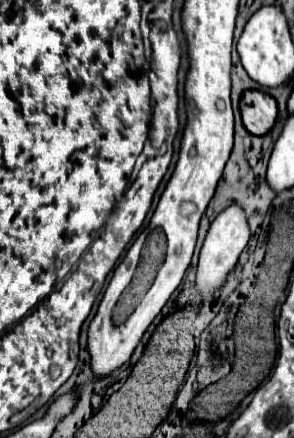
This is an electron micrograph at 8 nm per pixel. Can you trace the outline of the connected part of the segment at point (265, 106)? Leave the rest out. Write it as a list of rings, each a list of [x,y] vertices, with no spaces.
[[[246,90],[240,98],[240,112],[246,130],[254,136],[264,136],[276,120],[276,100],[260,90]]]

